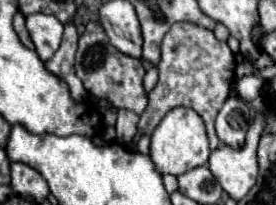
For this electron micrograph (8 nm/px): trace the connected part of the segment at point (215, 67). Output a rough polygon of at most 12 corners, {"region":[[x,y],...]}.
{"region":[[174,23],[138,133],[152,135],[170,109],[214,119],[234,83],[226,41]]}

